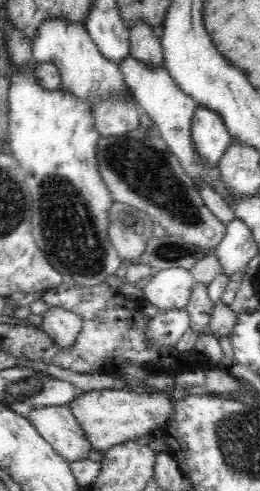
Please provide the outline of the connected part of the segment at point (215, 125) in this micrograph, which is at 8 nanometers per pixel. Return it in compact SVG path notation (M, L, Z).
M197 105L191 128L193 150L200 156L204 169L218 169L219 162L233 143L224 120L204 105Z

